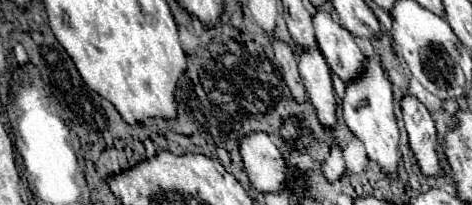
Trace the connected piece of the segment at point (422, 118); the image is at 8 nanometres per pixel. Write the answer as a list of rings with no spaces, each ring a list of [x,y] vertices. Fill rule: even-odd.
[[[407,94],[401,98],[401,112],[405,120],[405,130],[409,136],[409,146],[417,158],[417,166],[423,176],[441,176],[441,160],[437,156],[437,130],[431,112],[425,104]]]

